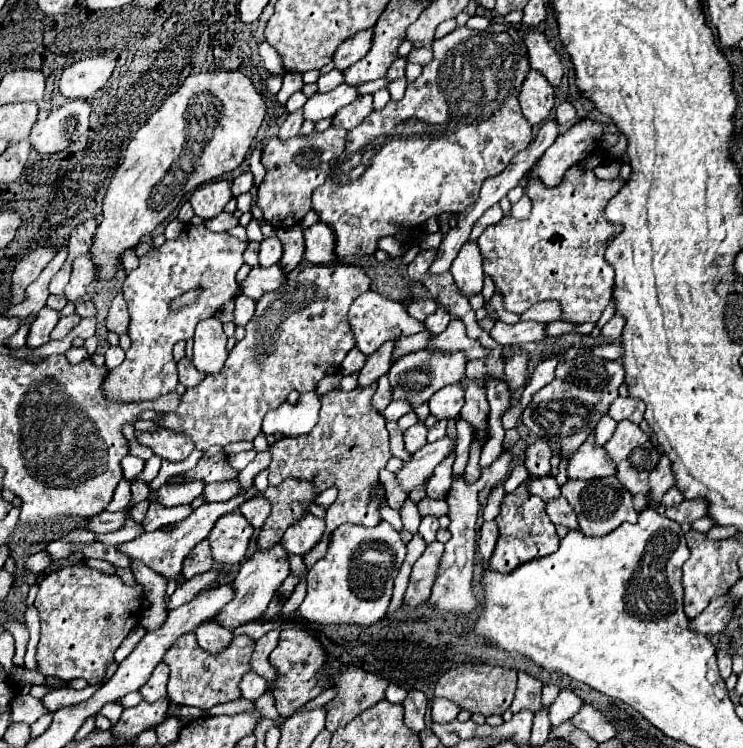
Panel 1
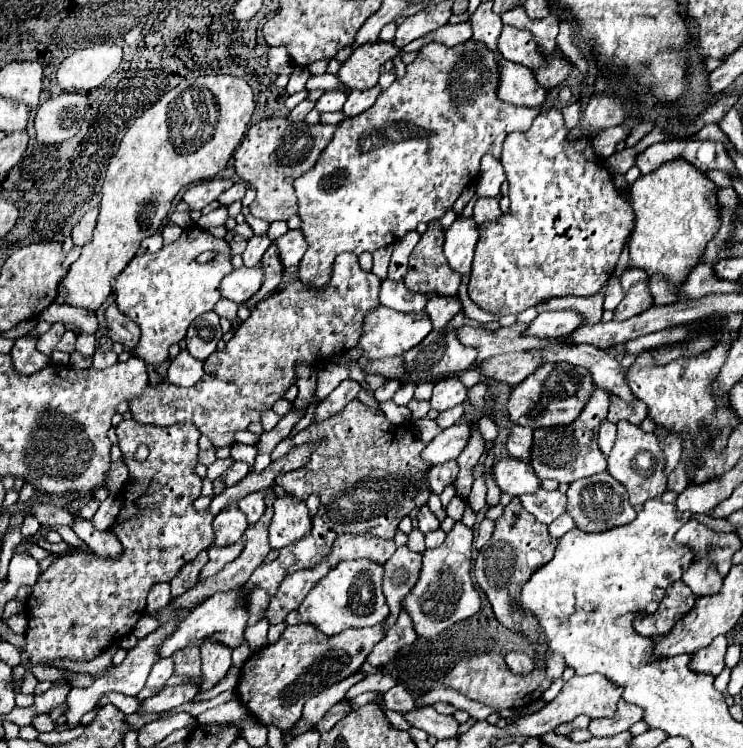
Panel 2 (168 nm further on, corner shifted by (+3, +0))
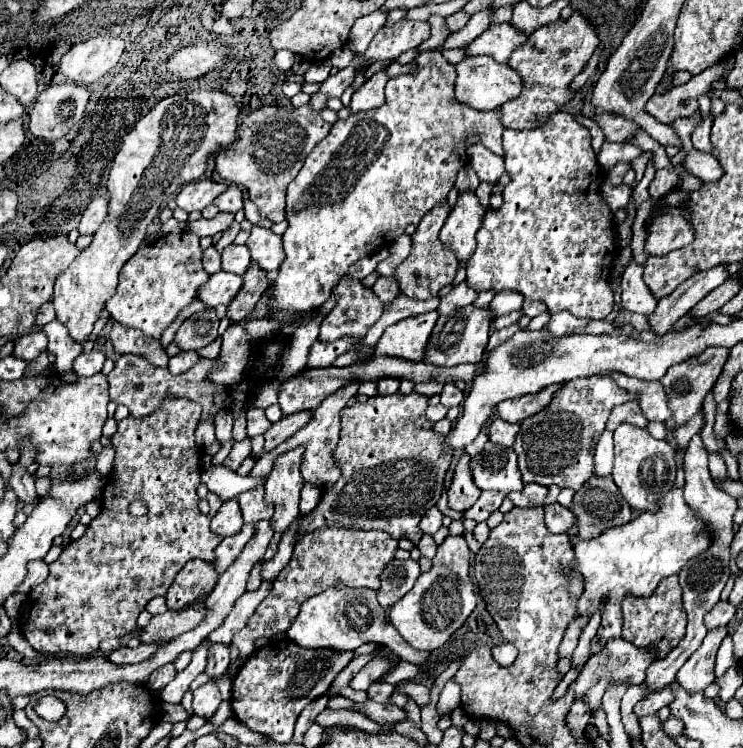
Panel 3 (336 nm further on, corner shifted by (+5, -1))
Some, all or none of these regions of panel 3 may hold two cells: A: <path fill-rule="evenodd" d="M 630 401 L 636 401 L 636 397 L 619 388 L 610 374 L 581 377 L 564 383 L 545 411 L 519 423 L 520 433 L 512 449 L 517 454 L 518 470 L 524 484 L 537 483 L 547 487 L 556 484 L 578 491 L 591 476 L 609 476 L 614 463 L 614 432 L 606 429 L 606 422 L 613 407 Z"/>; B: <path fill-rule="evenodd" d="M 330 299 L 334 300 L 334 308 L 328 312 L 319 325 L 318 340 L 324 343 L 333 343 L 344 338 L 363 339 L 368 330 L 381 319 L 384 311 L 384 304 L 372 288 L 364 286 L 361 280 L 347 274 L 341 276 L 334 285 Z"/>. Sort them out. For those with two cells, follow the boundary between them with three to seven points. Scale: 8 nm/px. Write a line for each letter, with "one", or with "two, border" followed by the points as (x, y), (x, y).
A: two, border (606, 429), (600, 434), (593, 448), (595, 474)
B: one

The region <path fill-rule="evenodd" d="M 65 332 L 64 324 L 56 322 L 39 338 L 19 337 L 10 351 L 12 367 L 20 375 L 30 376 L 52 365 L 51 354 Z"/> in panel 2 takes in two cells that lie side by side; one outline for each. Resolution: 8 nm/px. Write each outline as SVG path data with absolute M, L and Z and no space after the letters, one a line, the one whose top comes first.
M62 322L53 323L44 335L39 336L36 344L37 351L51 356L56 347L55 345L59 343L65 332L65 326Z
M30 336L19 337L15 340L10 356L12 367L20 375L34 375L34 373L43 370L44 367L52 365L50 355L41 354L40 351L37 351L37 341L38 338L30 338Z

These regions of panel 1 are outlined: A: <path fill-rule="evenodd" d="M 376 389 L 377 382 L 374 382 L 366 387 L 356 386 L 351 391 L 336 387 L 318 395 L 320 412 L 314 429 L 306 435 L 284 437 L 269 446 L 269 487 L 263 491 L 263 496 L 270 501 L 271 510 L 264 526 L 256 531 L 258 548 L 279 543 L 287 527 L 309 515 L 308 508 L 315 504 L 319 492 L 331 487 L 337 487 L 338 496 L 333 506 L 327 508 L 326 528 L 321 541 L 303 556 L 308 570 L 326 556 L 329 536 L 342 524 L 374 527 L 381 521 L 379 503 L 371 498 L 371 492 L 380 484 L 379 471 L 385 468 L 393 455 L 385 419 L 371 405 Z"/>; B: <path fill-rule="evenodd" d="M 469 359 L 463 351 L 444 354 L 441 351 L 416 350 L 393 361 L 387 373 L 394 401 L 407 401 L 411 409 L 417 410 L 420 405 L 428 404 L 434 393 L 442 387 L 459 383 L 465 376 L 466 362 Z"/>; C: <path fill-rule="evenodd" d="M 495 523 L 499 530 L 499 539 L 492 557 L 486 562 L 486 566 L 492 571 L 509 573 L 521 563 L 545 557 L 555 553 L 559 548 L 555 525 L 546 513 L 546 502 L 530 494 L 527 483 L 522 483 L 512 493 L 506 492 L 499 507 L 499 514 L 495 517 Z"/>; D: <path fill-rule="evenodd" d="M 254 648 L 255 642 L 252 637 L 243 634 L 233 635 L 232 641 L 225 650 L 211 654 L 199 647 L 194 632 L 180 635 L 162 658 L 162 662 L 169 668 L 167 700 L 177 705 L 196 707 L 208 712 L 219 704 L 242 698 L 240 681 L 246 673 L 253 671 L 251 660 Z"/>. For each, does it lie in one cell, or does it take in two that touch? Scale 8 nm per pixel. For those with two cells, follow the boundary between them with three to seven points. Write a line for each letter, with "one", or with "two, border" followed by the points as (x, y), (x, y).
A: two, border (269, 485), (278, 484), (289, 476), (294, 476), (309, 480), (319, 491)
B: one
C: one
D: one

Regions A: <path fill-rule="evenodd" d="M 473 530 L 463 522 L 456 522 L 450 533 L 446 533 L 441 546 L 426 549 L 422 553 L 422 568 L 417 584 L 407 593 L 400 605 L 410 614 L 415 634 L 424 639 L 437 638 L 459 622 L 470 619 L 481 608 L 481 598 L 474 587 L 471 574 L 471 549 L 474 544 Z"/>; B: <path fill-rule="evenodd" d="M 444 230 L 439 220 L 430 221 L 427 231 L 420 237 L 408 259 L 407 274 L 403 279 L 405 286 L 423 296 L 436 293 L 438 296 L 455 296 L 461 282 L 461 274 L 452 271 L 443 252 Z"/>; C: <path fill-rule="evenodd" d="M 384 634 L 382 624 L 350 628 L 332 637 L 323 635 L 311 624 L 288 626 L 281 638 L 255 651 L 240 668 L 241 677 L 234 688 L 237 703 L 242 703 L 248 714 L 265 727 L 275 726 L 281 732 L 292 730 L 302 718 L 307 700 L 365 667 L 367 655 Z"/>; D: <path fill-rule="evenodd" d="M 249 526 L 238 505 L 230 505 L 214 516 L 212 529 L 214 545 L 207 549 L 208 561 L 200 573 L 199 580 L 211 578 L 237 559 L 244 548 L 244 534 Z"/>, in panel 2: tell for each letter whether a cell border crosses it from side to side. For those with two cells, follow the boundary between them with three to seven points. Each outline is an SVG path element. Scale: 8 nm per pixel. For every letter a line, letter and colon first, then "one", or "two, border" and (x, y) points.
A: one
B: one
C: one
D: two, border (243, 538), (229, 545), (216, 546), (214, 543)

